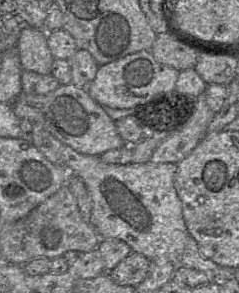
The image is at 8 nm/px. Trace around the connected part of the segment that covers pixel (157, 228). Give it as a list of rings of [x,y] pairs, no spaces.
[[[62,146],[61,156],[62,165],[83,180],[91,196],[91,223],[102,239],[122,240],[150,261],[168,259],[179,265],[189,233],[174,187],[177,164],[108,164],[100,156],[84,155],[69,146]]]

